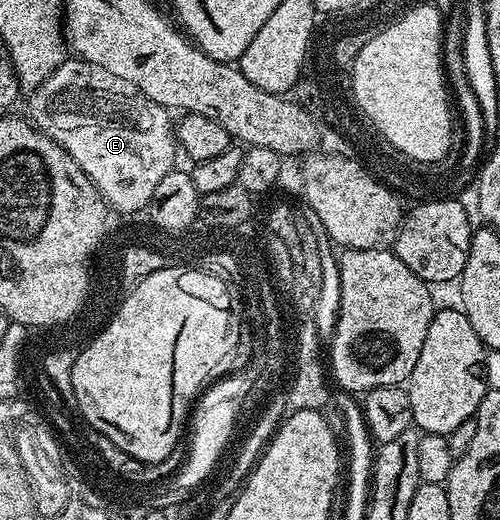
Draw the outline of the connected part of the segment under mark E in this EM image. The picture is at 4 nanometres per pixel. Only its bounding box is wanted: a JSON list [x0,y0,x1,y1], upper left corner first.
[27,57,179,216]

